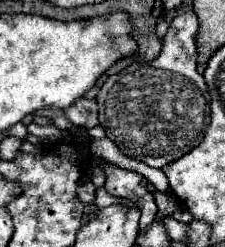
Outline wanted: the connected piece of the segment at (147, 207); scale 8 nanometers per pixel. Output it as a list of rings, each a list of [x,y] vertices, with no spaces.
[[[102,162],[102,170],[106,174],[104,188],[112,194],[122,194],[122,198],[130,198],[138,202],[142,212],[140,226],[150,226],[150,222],[154,222],[156,216],[156,202],[154,196],[146,190],[146,180],[136,172],[116,168],[108,162]]]

